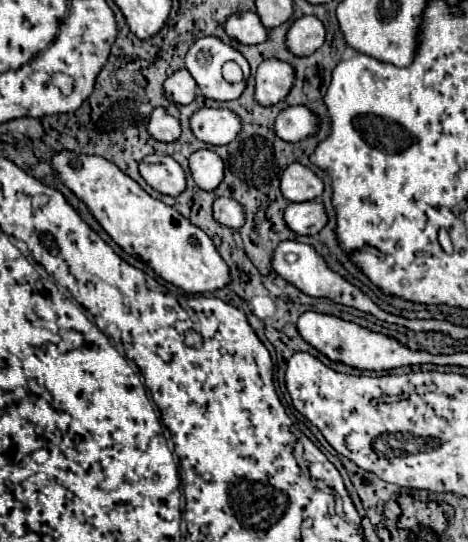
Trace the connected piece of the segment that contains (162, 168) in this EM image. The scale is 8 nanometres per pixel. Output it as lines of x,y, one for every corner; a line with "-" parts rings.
148,155
140,163
140,175
162,195
180,195
186,189
186,175
178,161
168,155

